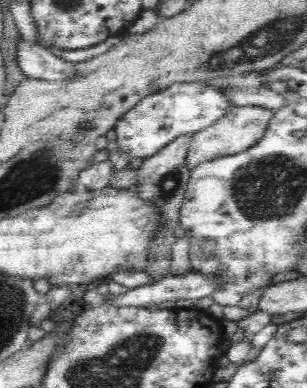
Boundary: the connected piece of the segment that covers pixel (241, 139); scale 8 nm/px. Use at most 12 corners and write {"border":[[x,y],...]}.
{"border":[[231,106],[194,134],[193,168],[256,144],[277,108]]}

